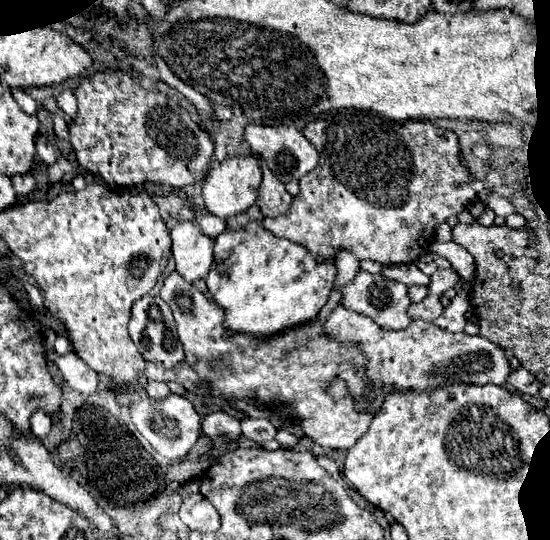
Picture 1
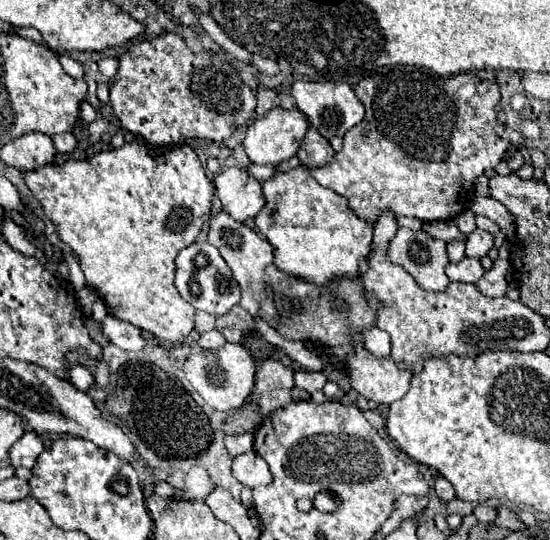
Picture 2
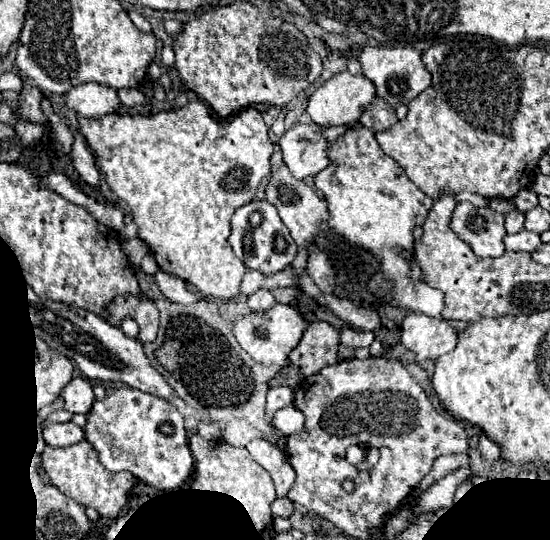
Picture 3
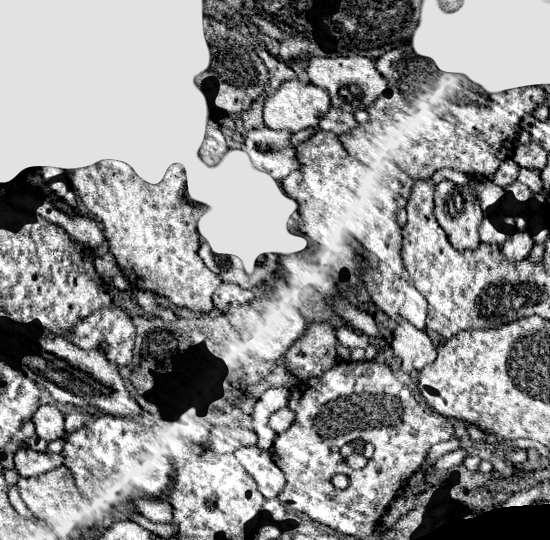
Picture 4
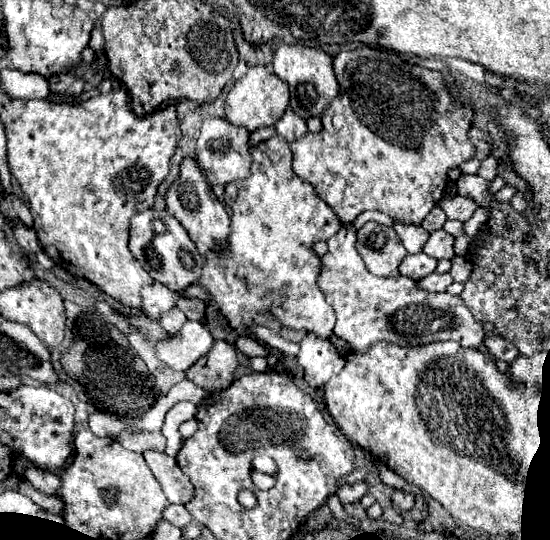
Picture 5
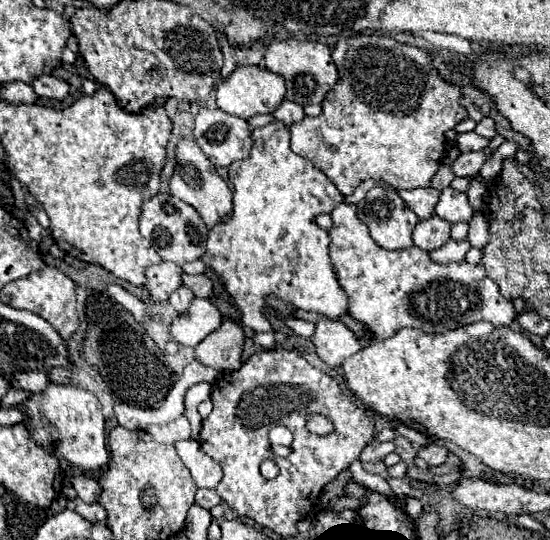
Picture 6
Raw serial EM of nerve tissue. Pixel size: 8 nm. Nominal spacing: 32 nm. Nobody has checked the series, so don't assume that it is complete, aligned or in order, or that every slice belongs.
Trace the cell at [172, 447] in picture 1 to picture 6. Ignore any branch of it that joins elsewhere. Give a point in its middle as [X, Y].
[204, 317]

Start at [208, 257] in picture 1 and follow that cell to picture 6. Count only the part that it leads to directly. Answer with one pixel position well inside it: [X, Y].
[225, 139]

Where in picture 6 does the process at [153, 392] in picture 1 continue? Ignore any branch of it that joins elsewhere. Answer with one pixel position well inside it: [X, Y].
[182, 300]

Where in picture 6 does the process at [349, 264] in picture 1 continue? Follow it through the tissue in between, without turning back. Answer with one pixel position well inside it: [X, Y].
[389, 290]

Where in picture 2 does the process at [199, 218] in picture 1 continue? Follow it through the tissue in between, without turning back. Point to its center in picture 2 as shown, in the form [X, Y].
[263, 173]

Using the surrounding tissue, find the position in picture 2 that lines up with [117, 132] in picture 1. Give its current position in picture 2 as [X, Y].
[160, 93]

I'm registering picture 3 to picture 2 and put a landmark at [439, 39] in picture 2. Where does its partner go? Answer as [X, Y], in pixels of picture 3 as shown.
[510, 9]

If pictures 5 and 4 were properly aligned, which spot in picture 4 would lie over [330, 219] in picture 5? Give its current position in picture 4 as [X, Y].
[404, 181]

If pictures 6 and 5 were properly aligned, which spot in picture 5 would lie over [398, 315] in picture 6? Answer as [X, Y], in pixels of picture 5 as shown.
[375, 331]

